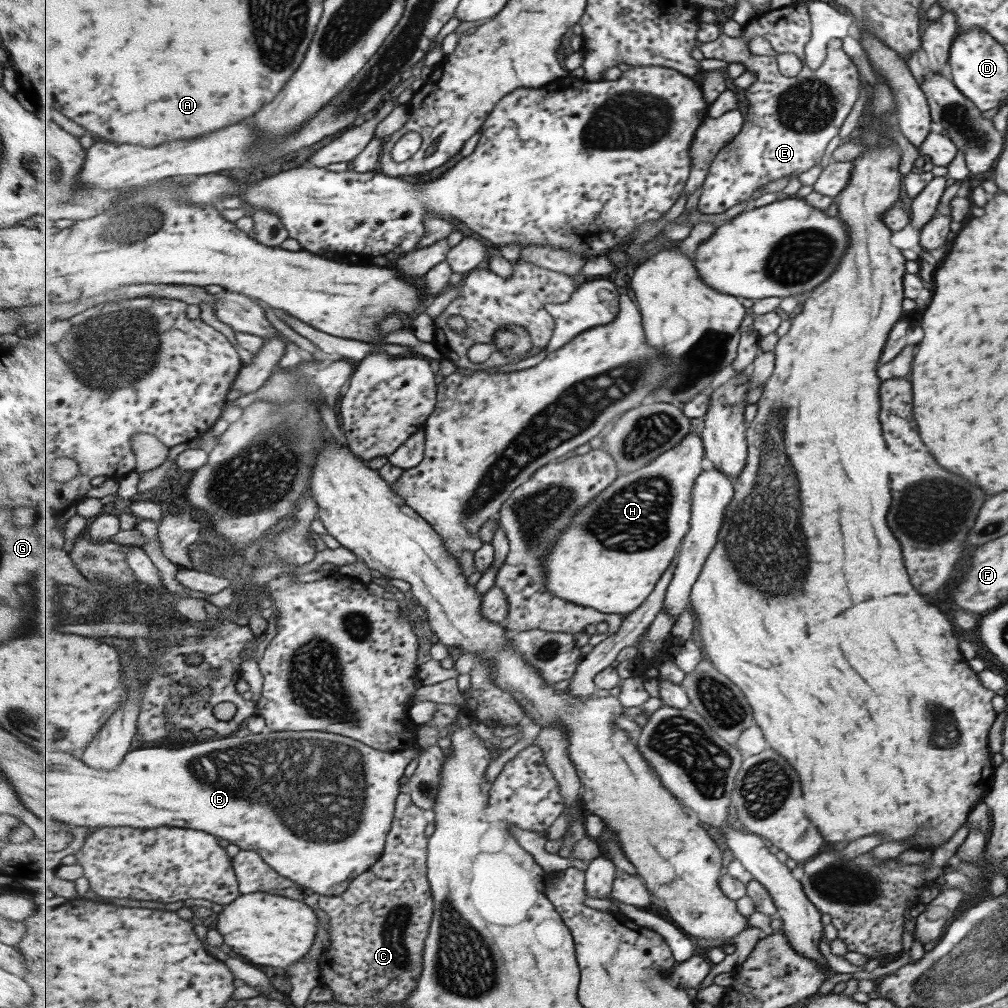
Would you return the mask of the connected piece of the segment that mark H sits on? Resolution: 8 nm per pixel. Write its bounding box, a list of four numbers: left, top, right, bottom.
[546,431,706,614]

